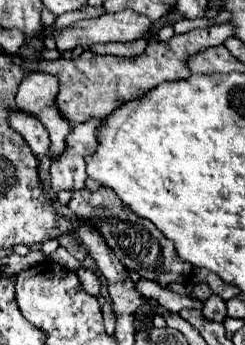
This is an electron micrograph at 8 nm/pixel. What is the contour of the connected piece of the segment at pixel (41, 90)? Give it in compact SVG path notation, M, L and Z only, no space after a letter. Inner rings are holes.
M42 71L26 73L16 93L16 105L22 111L38 117L42 125L48 129L50 159L58 159L66 151L66 137L72 131L70 121L60 113L56 105L56 95L58 95L58 77Z

